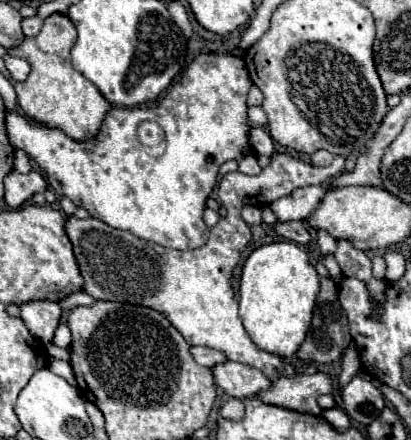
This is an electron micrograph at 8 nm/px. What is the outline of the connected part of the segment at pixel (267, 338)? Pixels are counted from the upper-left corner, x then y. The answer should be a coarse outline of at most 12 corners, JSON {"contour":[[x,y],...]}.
{"contour":[[278,241],[243,265],[239,315],[261,351],[293,357],[319,275]]}

